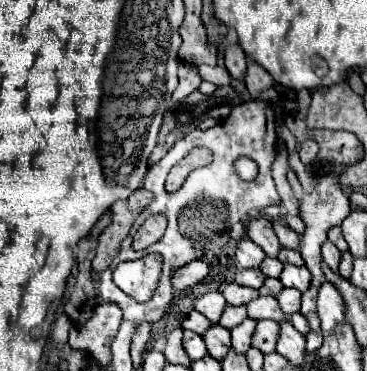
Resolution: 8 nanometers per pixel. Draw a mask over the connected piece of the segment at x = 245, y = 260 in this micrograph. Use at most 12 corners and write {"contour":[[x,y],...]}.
{"contour":[[241,239],[235,259],[241,267],[259,267],[265,259],[251,239]]}

